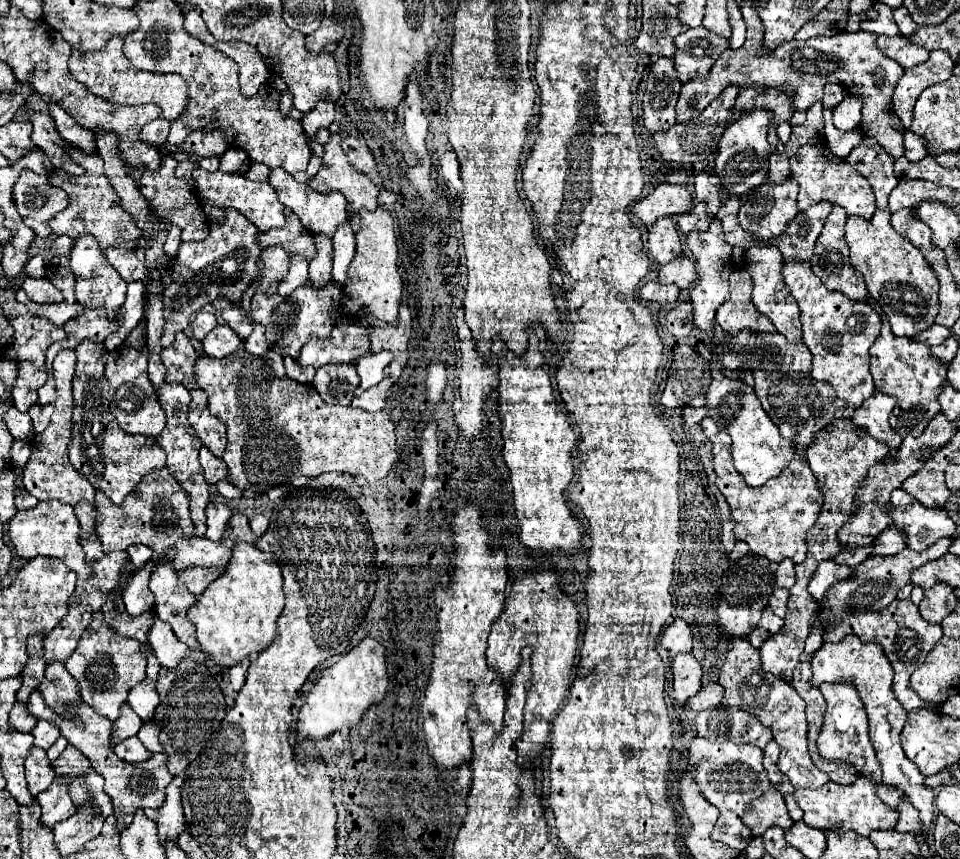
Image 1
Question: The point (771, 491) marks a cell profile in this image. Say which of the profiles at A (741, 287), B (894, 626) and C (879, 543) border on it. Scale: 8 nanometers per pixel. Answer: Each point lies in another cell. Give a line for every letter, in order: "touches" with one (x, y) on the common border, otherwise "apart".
A: apart
B: apart
C: apart

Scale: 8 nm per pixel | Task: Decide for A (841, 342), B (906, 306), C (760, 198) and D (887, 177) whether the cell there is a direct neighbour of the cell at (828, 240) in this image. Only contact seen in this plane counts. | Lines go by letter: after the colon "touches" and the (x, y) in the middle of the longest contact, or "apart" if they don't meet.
A: touches (831, 289)
B: touches (850, 262)
C: apart
D: apart

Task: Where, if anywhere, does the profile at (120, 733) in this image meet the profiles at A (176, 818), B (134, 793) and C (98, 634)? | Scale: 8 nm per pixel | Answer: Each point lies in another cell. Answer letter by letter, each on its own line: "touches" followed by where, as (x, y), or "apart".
A: apart
B: touches (109, 735)
C: touches (118, 712)

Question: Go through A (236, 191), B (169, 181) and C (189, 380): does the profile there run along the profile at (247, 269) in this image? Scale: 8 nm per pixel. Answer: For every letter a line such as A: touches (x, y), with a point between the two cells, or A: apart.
A: touches (245, 218)
B: touches (199, 240)
C: touches (173, 339)

